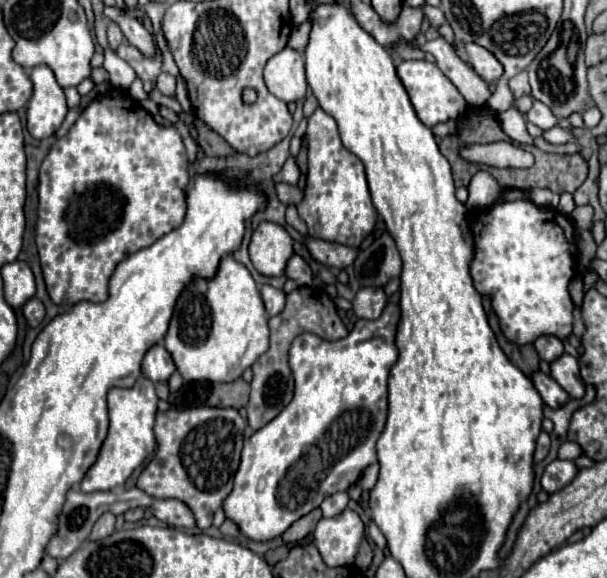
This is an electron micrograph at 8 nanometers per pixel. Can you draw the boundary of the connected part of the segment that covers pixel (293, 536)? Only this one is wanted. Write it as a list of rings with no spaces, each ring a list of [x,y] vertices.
[[[314,509],[314,511],[310,511],[310,513],[306,513],[304,517],[300,517],[298,521],[294,521],[294,523],[282,533],[282,541],[284,541],[284,543],[298,543],[298,541],[306,539],[306,537],[312,533],[312,529],[314,529],[314,525],[316,525],[316,521],[318,521],[320,517],[322,517],[320,509]]]

